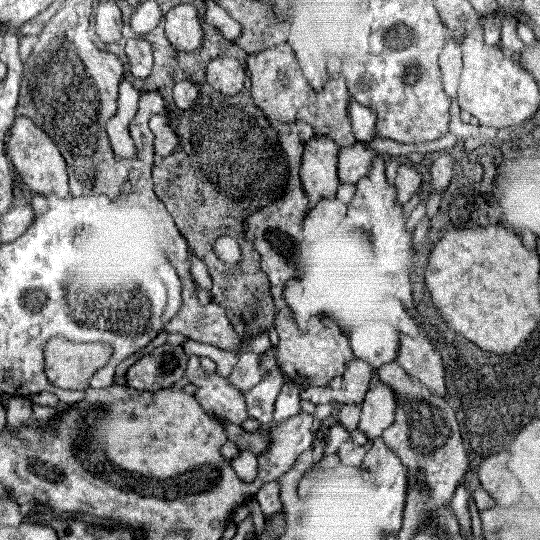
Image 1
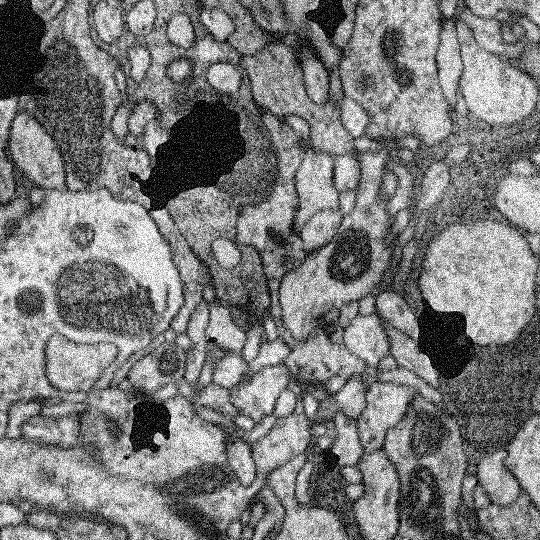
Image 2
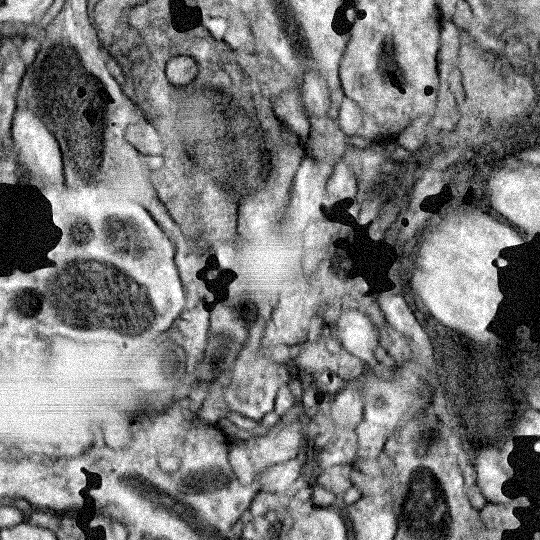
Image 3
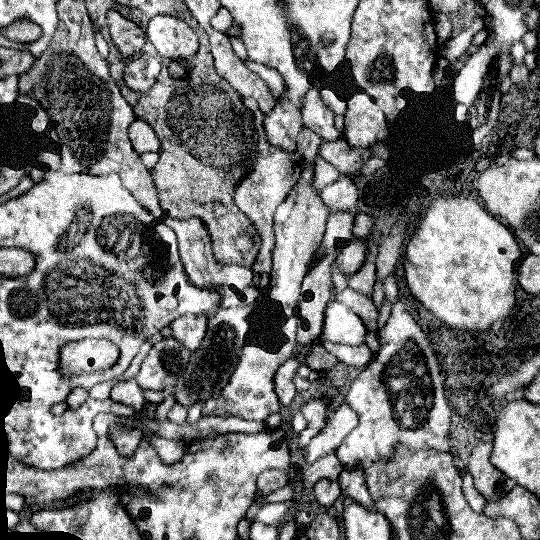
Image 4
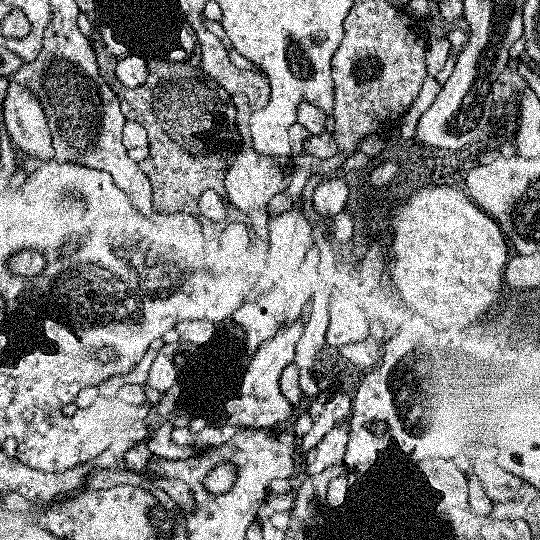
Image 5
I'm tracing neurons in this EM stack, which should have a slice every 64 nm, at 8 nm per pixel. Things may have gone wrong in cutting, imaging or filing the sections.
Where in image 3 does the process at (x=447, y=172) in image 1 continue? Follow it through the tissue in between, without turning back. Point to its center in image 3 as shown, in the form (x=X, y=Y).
(x=428, y=189)

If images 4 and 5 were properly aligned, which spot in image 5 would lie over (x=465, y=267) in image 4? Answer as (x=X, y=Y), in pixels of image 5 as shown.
(x=457, y=264)

